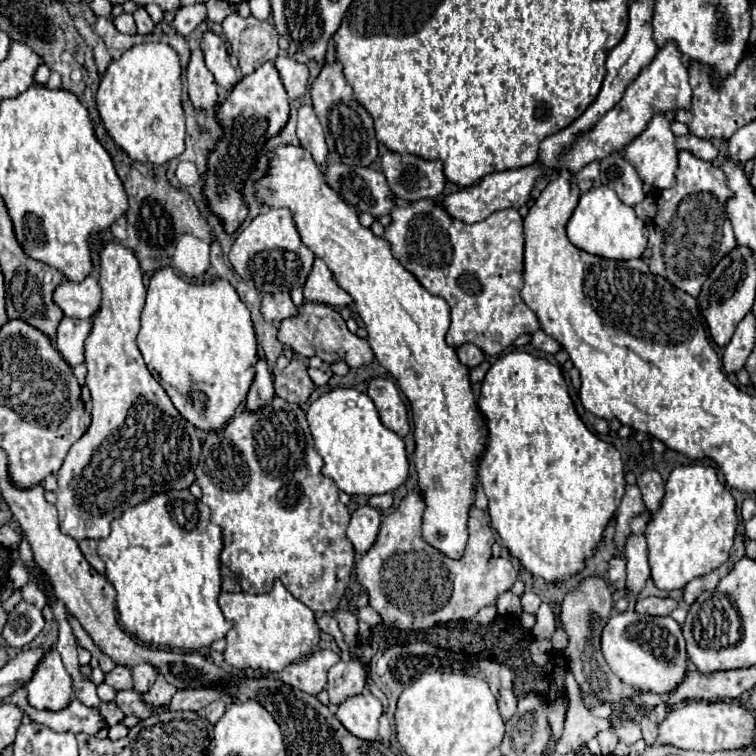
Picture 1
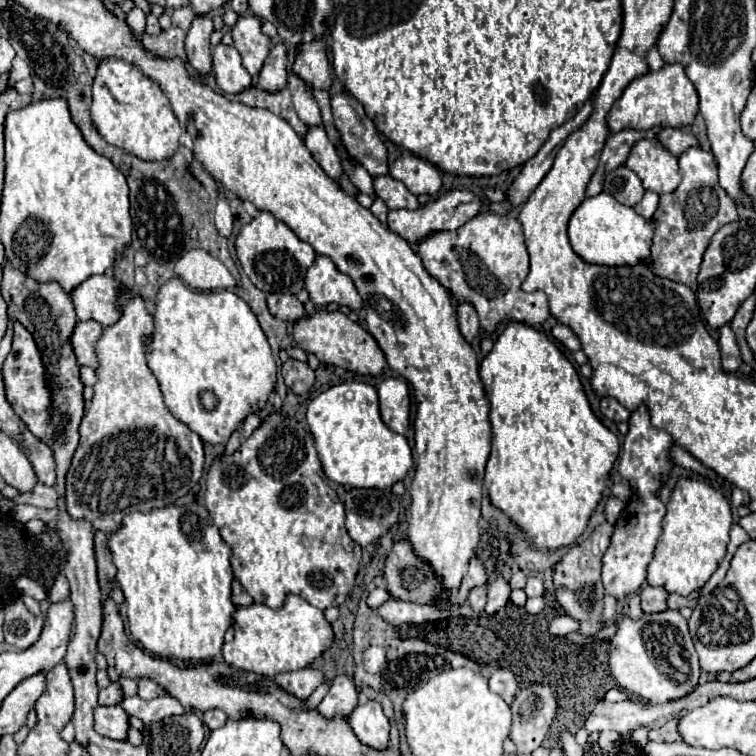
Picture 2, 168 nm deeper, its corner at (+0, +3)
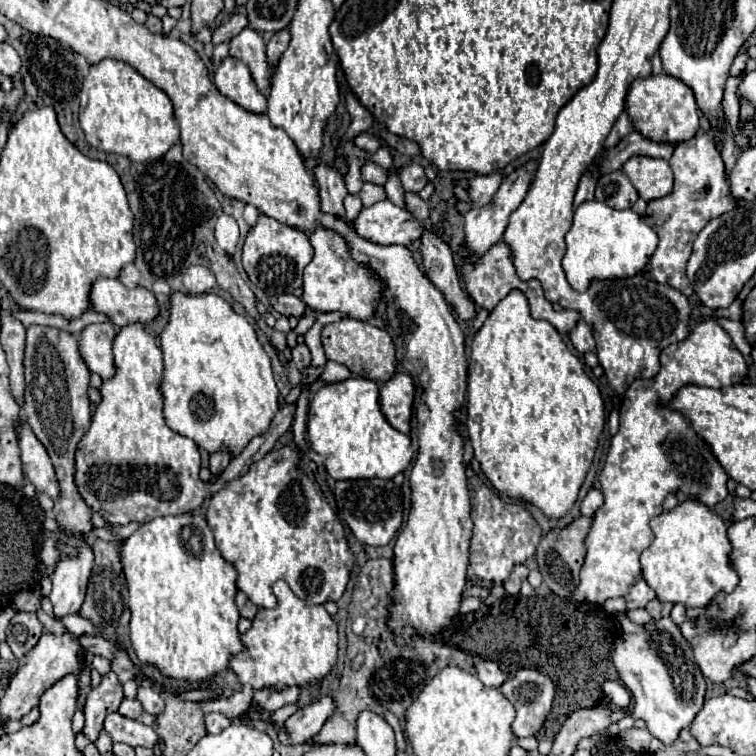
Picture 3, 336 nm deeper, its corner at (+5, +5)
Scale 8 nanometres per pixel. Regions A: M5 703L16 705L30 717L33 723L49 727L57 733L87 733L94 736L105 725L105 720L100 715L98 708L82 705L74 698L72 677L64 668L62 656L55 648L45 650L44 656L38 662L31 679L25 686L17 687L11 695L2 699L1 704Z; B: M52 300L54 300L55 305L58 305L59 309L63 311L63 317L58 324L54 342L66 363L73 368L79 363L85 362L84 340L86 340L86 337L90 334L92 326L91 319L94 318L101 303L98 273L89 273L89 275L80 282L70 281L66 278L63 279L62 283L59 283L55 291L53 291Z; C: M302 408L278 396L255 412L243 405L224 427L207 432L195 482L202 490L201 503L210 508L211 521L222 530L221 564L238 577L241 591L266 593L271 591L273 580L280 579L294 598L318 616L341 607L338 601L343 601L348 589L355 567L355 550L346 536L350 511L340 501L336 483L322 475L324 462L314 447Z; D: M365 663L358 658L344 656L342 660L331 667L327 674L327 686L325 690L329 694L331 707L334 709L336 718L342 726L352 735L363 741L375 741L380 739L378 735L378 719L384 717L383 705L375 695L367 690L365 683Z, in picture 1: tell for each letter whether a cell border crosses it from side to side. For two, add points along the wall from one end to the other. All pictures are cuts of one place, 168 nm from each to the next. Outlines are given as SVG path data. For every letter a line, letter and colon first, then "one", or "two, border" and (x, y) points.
A: two, border (25, 686), (27, 701), (39, 709), (48, 708), (56, 710), (62, 708), (73, 697)
B: two, border (63, 316), (77, 318), (90, 319)
C: one
D: two, border (366, 690), (364, 689), (357, 694), (351, 694), (333, 708)

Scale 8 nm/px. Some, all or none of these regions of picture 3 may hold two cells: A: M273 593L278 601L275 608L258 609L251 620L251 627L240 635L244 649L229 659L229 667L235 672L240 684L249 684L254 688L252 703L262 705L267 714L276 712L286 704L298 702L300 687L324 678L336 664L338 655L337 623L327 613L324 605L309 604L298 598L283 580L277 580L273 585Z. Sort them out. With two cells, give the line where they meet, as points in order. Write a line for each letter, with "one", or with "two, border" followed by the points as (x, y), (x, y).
A: two, border (299, 687), (293, 684), (284, 687), (265, 686), (255, 690)

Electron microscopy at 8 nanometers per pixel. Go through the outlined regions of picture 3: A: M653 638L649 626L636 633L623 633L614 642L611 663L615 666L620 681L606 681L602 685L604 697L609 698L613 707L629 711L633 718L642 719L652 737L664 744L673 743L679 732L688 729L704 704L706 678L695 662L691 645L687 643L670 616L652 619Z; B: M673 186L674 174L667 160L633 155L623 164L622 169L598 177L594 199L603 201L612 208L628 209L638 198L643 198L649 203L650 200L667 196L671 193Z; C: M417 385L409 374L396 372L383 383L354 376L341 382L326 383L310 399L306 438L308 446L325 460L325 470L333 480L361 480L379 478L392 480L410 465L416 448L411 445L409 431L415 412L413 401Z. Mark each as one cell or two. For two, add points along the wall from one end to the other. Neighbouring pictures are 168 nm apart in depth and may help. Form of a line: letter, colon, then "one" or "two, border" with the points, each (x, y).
A: two, border (621, 680), (631, 696), (630, 710)
B: two, border (622, 168), (622, 171), (640, 197)
C: two, border (379, 384), (378, 403), (384, 419), (390, 425), (408, 435)

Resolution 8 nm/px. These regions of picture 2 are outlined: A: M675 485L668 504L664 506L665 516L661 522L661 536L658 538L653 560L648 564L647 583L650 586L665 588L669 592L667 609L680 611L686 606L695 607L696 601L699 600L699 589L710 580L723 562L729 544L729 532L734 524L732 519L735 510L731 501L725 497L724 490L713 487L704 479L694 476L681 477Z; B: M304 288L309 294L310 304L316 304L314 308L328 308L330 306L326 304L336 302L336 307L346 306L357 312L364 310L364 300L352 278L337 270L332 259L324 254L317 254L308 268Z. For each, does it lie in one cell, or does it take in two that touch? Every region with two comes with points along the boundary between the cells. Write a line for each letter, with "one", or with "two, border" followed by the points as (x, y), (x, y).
A: two, border (697, 592), (691, 592), (687, 596), (674, 592), (669, 593)
B: one

